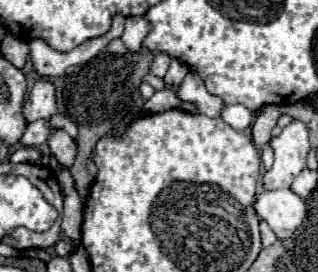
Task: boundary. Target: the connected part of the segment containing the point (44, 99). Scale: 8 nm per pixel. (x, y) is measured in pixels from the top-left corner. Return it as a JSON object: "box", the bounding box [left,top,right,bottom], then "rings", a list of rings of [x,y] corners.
{"box":[23,79,57,123],"rings":[[[37,79],[29,93],[29,101],[23,107],[23,115],[31,123],[37,119],[49,119],[53,113],[57,113],[55,85],[47,79]]]}

